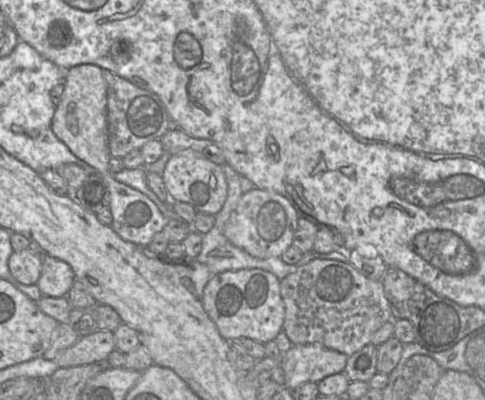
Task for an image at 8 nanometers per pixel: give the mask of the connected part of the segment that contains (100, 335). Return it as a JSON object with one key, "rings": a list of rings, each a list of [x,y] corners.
{"rings":[[[96,330],[81,336],[75,344],[60,352],[53,360],[59,367],[100,363],[115,348],[115,336],[112,331]]]}

